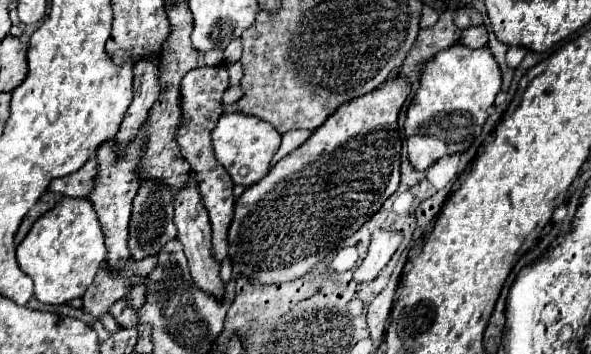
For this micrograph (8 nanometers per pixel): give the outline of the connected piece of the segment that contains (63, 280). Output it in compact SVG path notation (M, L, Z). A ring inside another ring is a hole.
M62 197L46 211L28 231L28 237L18 245L18 263L34 281L34 295L42 303L60 305L74 297L82 297L94 281L96 271L106 261L104 229L88 199Z

